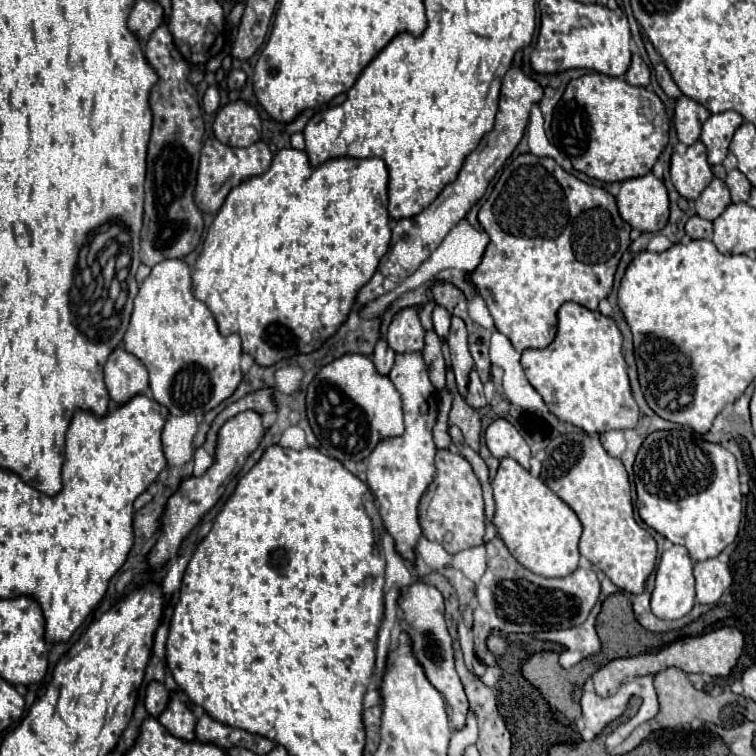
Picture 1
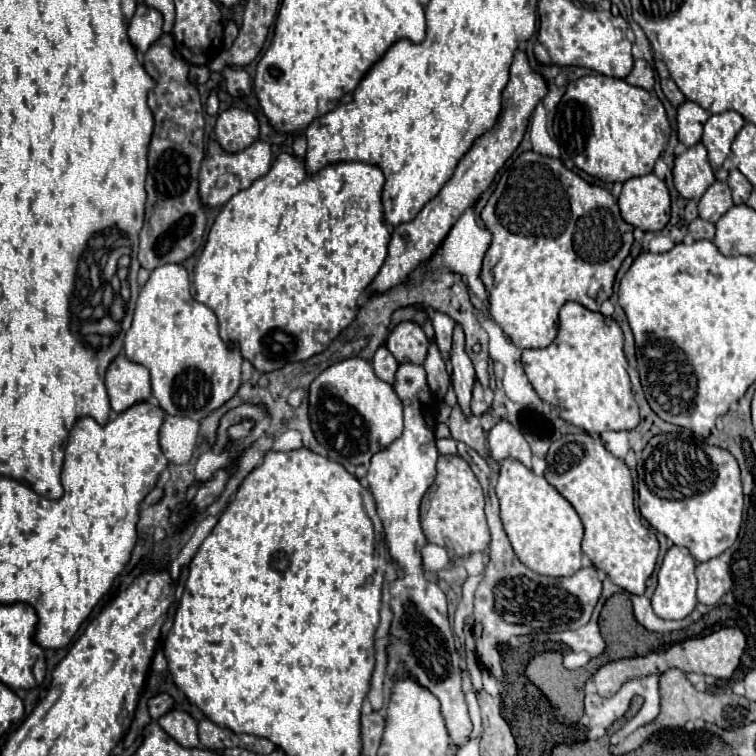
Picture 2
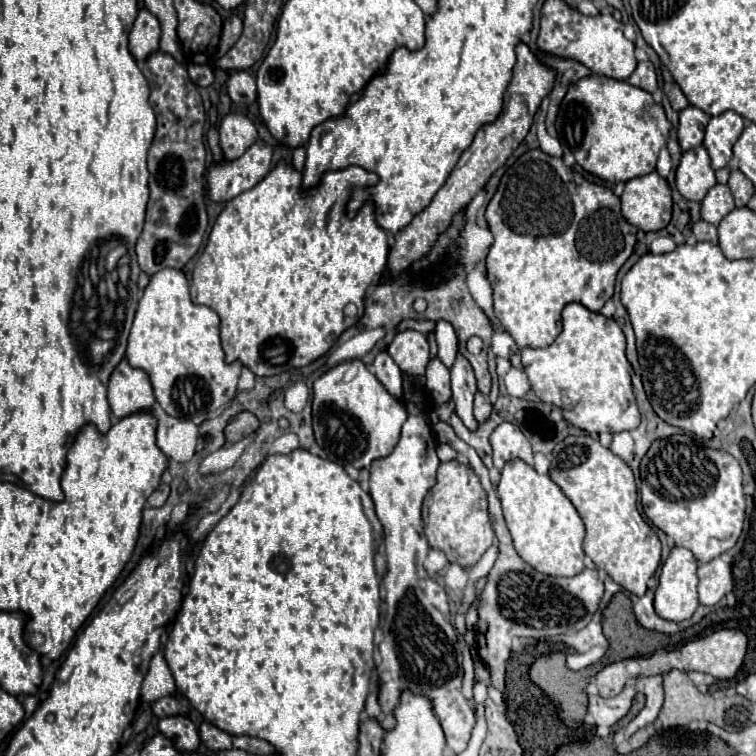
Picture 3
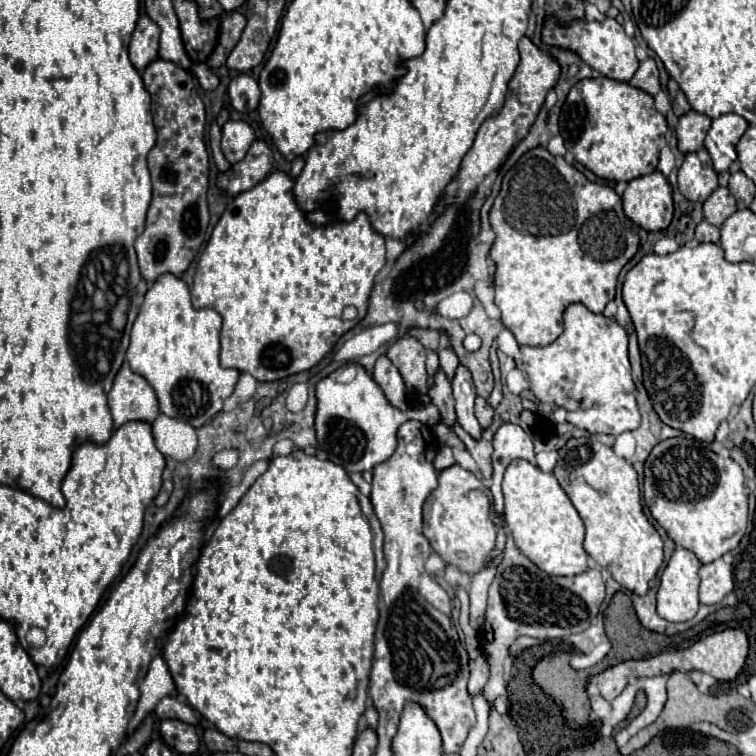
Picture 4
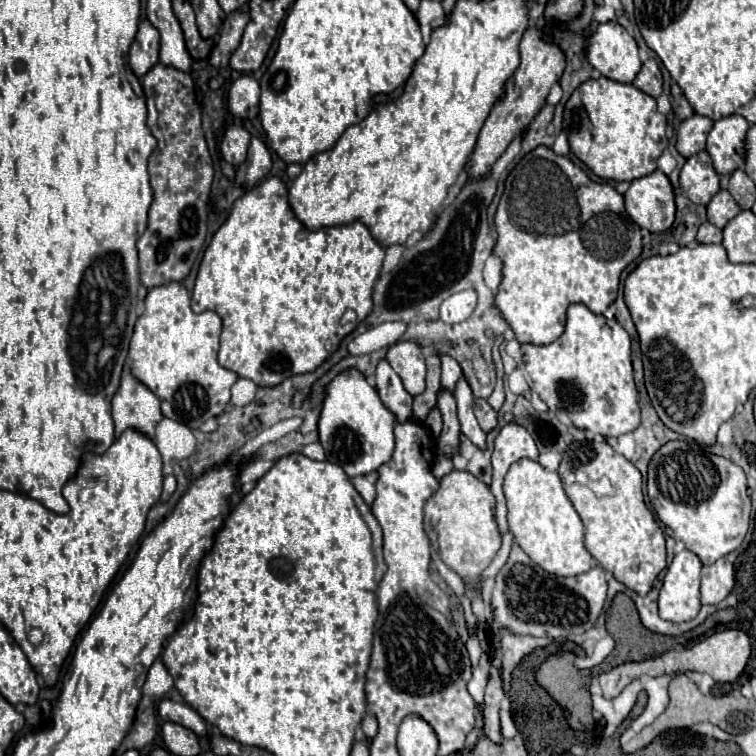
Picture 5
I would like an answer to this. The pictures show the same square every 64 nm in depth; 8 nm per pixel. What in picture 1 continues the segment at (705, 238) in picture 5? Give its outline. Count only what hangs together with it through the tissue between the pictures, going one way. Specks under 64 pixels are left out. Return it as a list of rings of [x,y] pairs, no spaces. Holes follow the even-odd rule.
[[[692,216],[688,222],[686,222],[686,234],[690,238],[706,238],[706,240],[712,240],[712,222],[700,218],[700,216]]]

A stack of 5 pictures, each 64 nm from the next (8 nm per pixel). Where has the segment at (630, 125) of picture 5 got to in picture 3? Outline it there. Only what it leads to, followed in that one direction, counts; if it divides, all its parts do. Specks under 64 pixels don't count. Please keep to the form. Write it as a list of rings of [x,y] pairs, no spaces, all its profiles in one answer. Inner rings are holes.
[[[586,76],[568,88],[558,110],[556,130],[586,172],[616,184],[656,170],[658,152],[666,146],[670,122],[662,106],[642,88],[606,76]]]

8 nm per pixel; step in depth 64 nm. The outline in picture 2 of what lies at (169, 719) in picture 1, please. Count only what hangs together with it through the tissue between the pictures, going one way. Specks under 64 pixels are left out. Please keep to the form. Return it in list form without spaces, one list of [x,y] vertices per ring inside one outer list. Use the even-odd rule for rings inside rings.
[[[178,708],[170,710],[158,720],[158,724],[160,728],[164,728],[164,732],[168,732],[168,736],[172,736],[184,748],[196,748],[200,744],[196,722],[184,710],[178,710]]]

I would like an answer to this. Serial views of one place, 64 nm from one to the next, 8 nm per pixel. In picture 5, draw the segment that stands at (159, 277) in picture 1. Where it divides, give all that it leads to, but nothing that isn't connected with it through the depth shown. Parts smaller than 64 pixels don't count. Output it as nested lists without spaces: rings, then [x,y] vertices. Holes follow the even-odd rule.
[[[170,282],[166,286],[156,286],[146,296],[144,314],[138,318],[134,336],[130,340],[130,366],[132,376],[140,380],[146,388],[150,388],[162,402],[162,414],[180,424],[188,424],[188,428],[196,430],[208,418],[220,416],[230,402],[230,388],[238,380],[238,376],[226,368],[222,368],[216,360],[218,344],[220,344],[222,320],[216,312],[206,310],[202,314],[194,314],[190,308],[190,296],[186,288],[178,282]]]

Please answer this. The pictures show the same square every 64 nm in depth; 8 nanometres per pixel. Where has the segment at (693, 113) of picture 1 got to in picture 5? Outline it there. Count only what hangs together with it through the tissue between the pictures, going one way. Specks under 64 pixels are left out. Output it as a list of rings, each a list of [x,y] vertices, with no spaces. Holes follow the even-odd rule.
[[[694,114],[688,120],[682,120],[680,130],[678,130],[678,142],[676,148],[684,158],[690,158],[706,148],[706,138],[708,132],[712,130],[712,120],[700,114]]]

